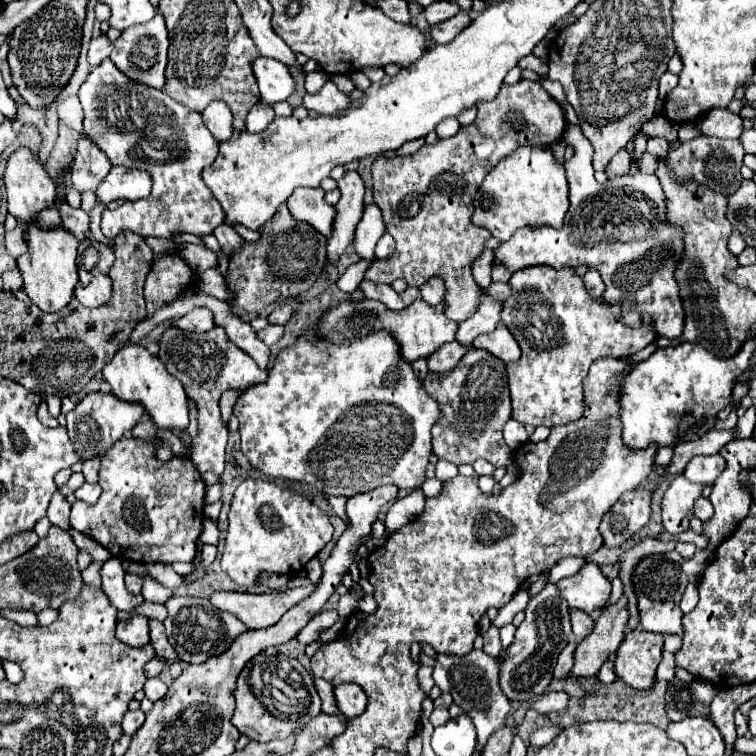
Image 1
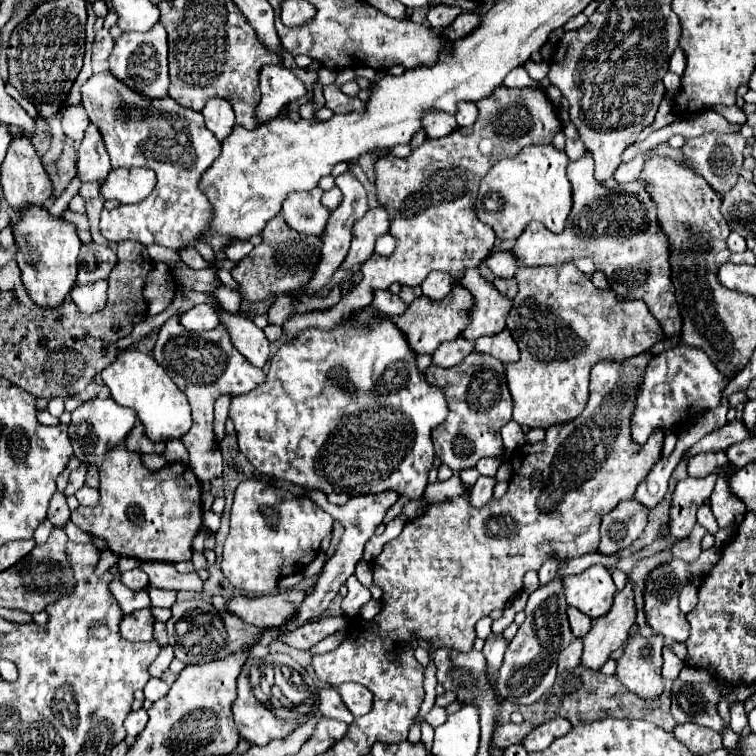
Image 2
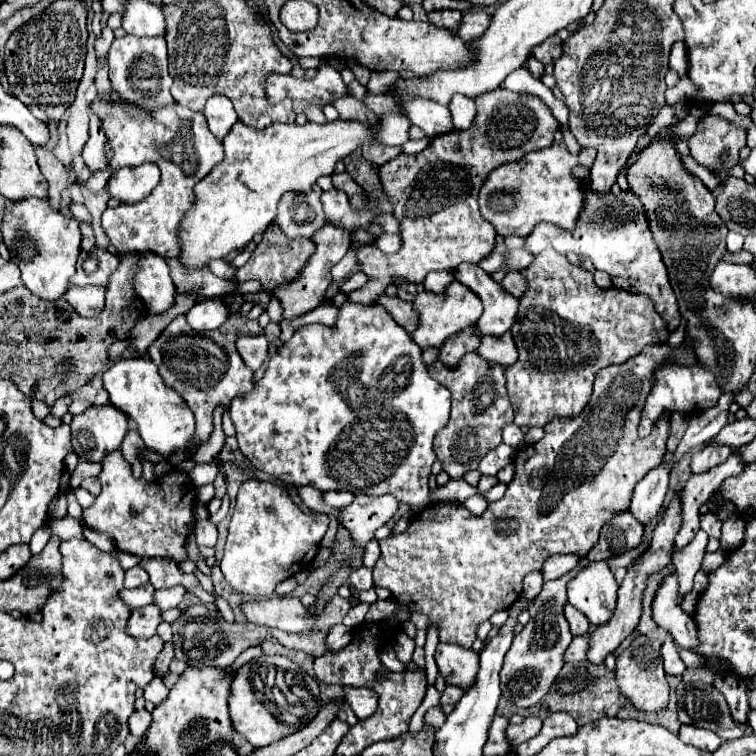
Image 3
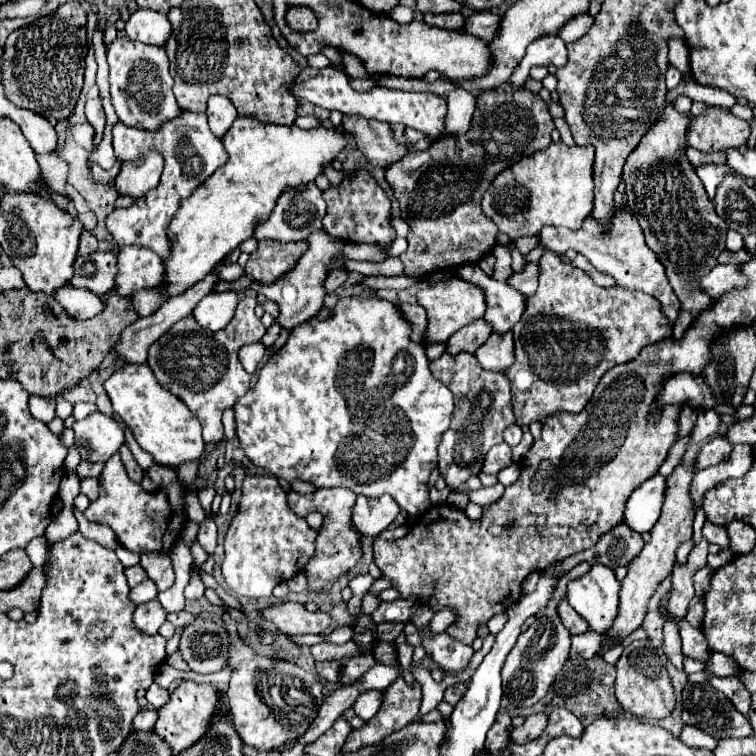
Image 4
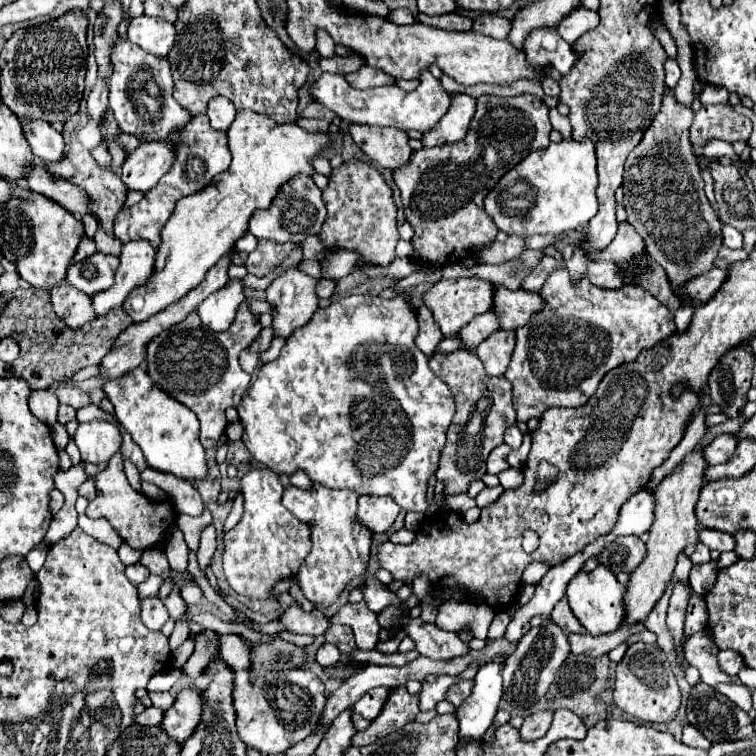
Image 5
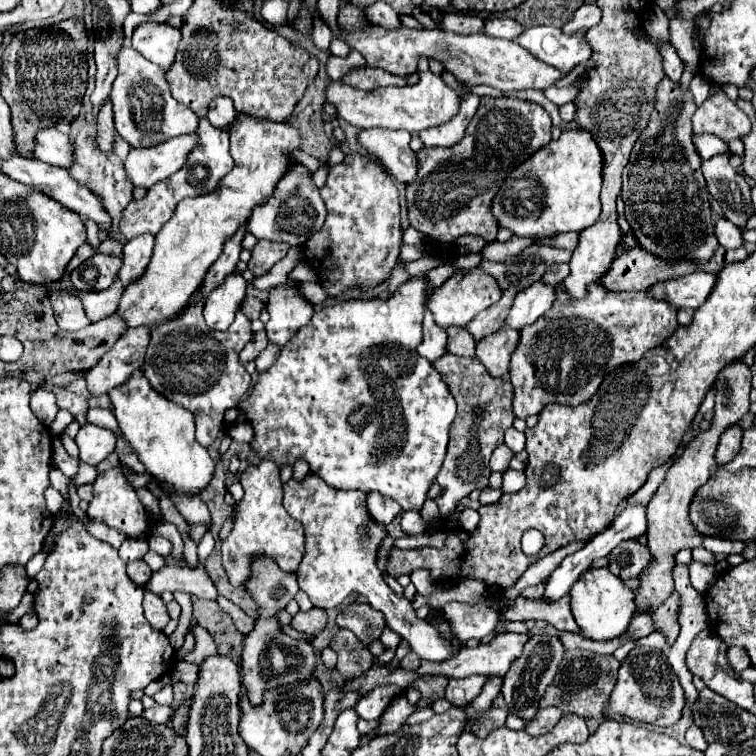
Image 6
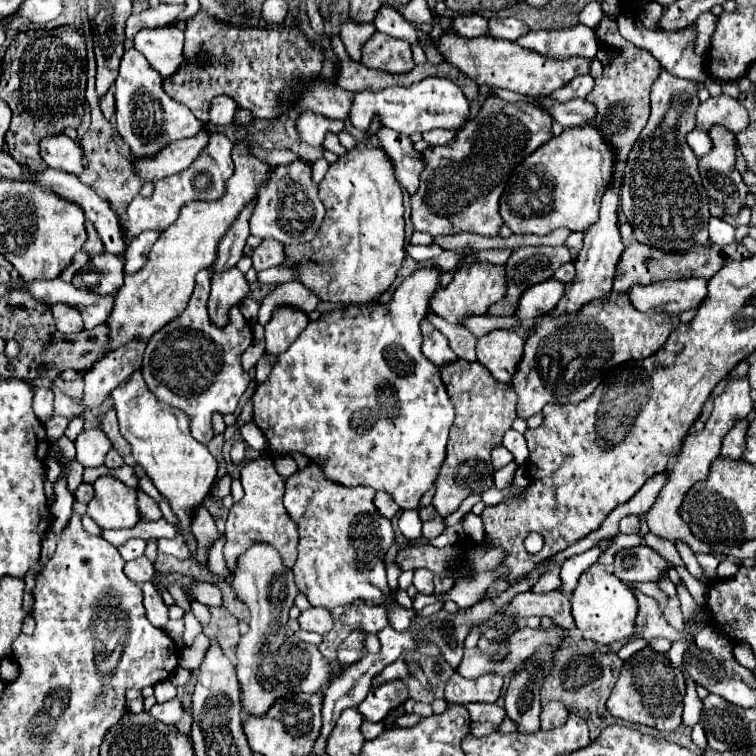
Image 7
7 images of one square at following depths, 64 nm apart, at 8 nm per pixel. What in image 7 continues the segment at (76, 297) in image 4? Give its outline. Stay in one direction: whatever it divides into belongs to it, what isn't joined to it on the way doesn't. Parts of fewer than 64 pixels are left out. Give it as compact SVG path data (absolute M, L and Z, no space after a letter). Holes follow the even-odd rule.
M56 304L56 306L52 306L52 314L56 320L56 330L60 330L64 334L74 334L74 332L82 330L82 318L80 318L78 310L74 310L72 306Z

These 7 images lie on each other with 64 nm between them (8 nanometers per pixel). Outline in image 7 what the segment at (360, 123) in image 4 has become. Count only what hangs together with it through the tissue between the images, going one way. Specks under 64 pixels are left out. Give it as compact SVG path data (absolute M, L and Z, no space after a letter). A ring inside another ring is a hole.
M382 128L378 132L378 138L380 146L386 150L396 168L398 182L408 190L408 194L414 194L420 188L420 174L424 172L422 154L416 152L412 140L400 132Z

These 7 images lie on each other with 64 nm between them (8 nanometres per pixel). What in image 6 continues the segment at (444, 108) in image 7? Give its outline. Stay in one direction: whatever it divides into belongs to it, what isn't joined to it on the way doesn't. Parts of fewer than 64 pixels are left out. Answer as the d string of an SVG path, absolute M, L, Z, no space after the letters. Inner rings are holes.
M420 62L420 82L410 88L378 88L372 92L354 90L342 82L332 82L326 90L326 100L338 108L340 118L350 122L352 126L366 128L390 128L390 130L408 130L422 132L432 126L440 126L452 120L460 110L460 94L454 88L448 88L442 76L428 70L424 62Z

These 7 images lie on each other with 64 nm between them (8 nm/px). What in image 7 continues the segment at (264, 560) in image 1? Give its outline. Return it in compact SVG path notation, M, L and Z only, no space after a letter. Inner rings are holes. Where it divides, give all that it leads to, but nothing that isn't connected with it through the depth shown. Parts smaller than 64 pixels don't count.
M260 456L256 460L250 460L244 464L240 472L240 482L244 486L244 498L230 508L228 522L226 522L226 544L224 544L224 556L228 562L228 568L234 570L236 558L248 550L254 542L268 542L272 544L280 554L288 568L296 562L296 544L298 544L298 530L296 524L290 520L288 512L284 510L282 496L284 496L284 478L274 470L270 456Z

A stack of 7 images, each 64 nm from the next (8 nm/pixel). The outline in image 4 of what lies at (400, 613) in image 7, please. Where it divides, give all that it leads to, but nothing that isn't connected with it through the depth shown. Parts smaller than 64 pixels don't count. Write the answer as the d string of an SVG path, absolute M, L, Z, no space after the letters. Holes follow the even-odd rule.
M318 488L314 494L296 494L294 490L288 492L288 506L298 516L308 516L310 512L320 512L324 516L322 526L316 536L316 552L312 560L308 560L308 566L304 566L304 574L308 580L310 592L324 592L330 590L342 576L346 576L356 562L362 558L362 534L352 526L352 506L356 504L356 494L352 490L336 488L336 490L324 490ZM366 592L366 594L362 596L362 610L364 610L364 614L372 614L372 612L380 606L380 602L382 602L382 598L380 598L378 594ZM430 626L420 628L418 634L422 636L422 648L426 650L426 654L432 656L432 660L438 662L444 668L444 672L450 672L450 674L462 672L474 654L470 646L462 644L460 640L452 638L446 632L434 634Z

